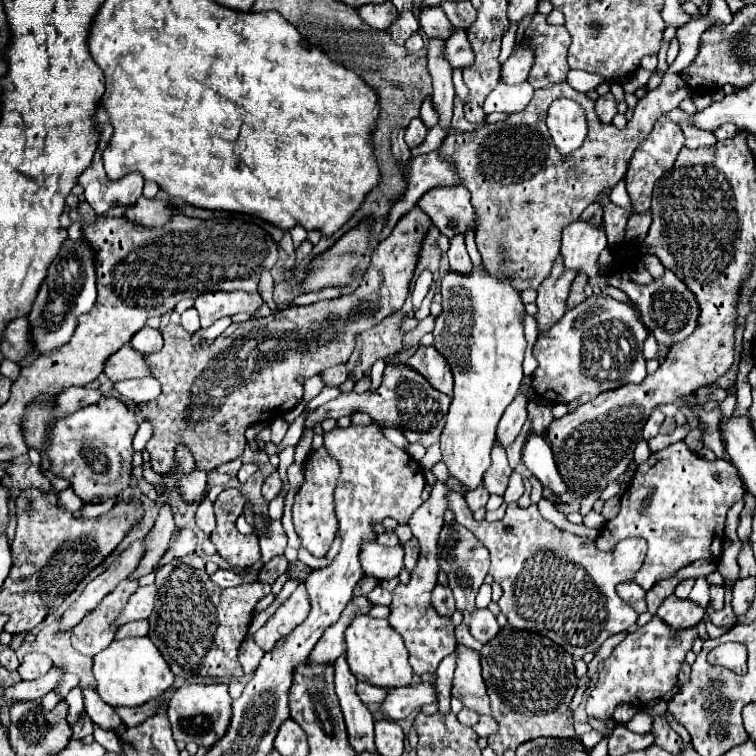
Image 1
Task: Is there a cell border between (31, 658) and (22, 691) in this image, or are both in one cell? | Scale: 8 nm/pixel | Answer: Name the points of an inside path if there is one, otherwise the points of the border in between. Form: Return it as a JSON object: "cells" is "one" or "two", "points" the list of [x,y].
{"cells":"two","points":[[22,680],[33,681],[38,677],[43,677],[52,669],[53,665]]}

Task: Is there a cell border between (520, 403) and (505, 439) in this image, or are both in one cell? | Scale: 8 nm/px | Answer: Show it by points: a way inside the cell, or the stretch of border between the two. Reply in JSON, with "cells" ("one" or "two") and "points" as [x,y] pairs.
{"cells":"one","points":[[509,424],[507,435]]}

